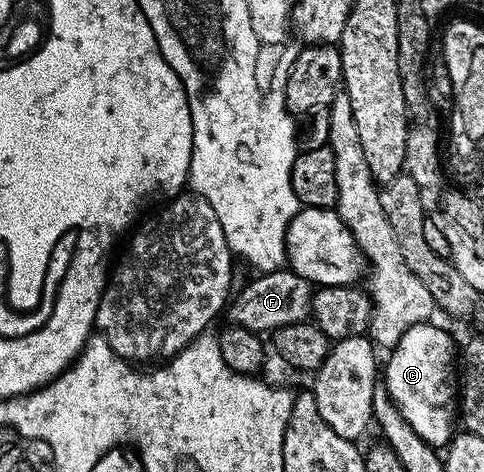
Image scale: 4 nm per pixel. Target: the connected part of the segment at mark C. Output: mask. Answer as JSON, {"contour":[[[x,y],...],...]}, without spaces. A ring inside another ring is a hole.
{"contour":[[[427,321],[418,323],[405,331],[396,347],[391,348],[389,359],[384,363],[382,381],[398,408],[403,419],[408,422],[417,435],[435,449],[445,448],[452,440],[456,428],[456,415],[448,407],[456,391],[450,387],[450,365],[452,353],[457,352],[457,344],[449,333]]]}

